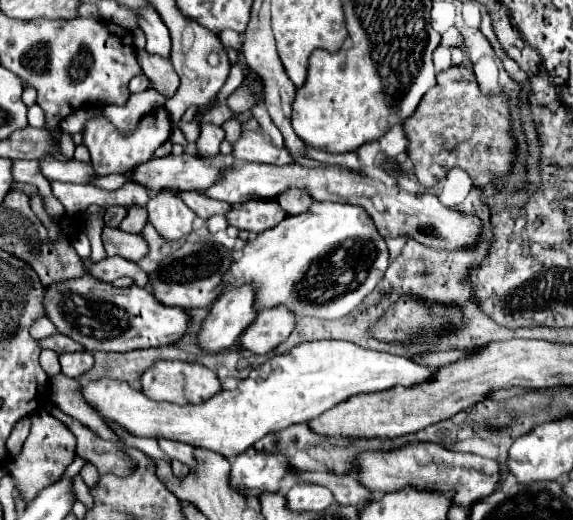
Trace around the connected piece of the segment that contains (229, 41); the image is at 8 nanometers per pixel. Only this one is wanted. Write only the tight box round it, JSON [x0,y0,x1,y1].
[219,30,243,54]

